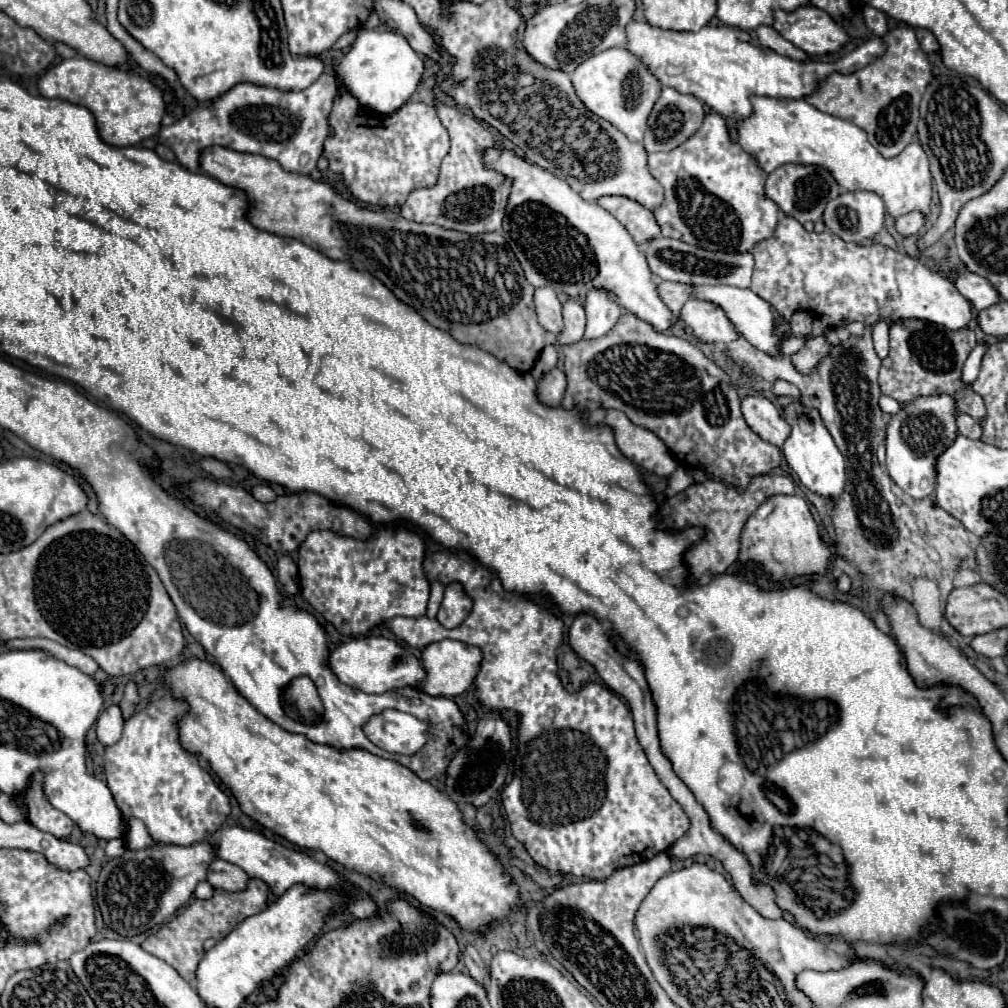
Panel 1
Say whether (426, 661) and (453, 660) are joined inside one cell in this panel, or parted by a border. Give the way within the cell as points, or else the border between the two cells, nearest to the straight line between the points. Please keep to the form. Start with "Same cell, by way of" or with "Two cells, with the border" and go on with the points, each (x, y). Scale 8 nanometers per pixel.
Same cell, by way of (440, 659)

